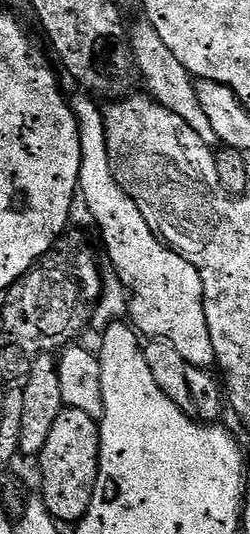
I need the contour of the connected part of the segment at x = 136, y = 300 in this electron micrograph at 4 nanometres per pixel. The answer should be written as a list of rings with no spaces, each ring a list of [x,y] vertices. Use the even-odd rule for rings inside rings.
[[[78,90],[75,96],[69,97],[69,101],[78,123],[82,147],[82,165],[78,175],[80,196],[81,199],[82,196],[86,199],[86,208],[90,211],[90,216],[98,223],[99,234],[106,236],[102,244],[107,248],[106,256],[110,259],[107,261],[114,262],[118,256],[117,263],[130,271],[128,274],[125,273],[124,279],[129,285],[128,316],[133,327],[143,337],[172,342],[172,346],[176,346],[180,358],[184,358],[187,365],[213,369],[216,361],[212,350],[212,334],[208,334],[208,322],[204,318],[202,283],[195,278],[198,275],[196,266],[189,264],[182,253],[163,243],[158,233],[151,230],[148,222],[144,222],[144,214],[140,214],[136,202],[132,202],[126,191],[114,181],[114,171],[110,165],[106,145],[104,112],[100,104],[98,108],[99,101],[85,90]],[[110,224],[115,224],[115,228],[110,228]],[[138,264],[142,264],[142,276],[134,272]],[[169,312],[174,312],[178,320],[172,321],[170,328],[166,328],[166,315]]]

